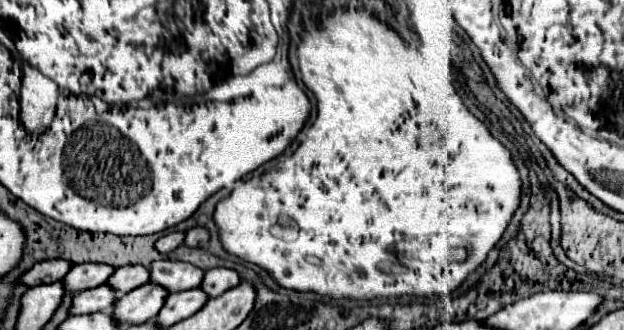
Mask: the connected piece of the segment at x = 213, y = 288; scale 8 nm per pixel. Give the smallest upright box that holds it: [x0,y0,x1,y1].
[199,267,239,297]

